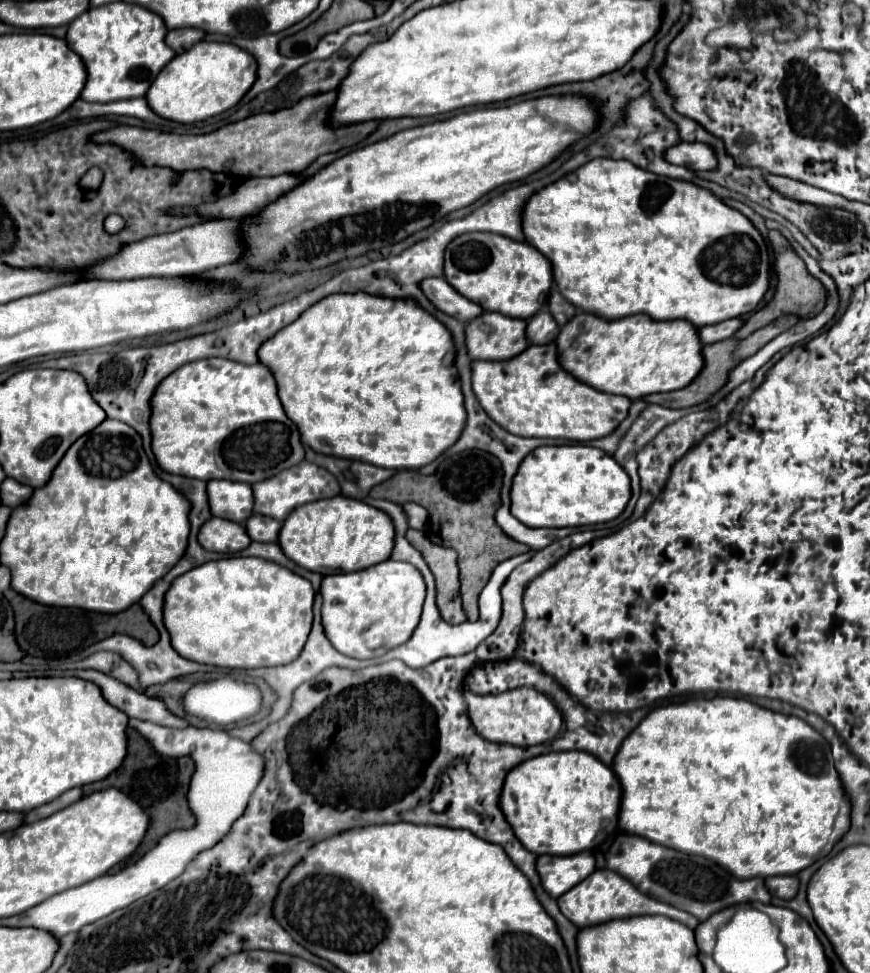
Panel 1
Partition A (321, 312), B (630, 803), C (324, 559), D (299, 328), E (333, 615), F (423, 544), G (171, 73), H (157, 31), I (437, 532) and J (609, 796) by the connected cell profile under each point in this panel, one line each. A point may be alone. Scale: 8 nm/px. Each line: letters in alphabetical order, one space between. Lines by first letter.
A D
B
C
E
F
G
H
I
J

